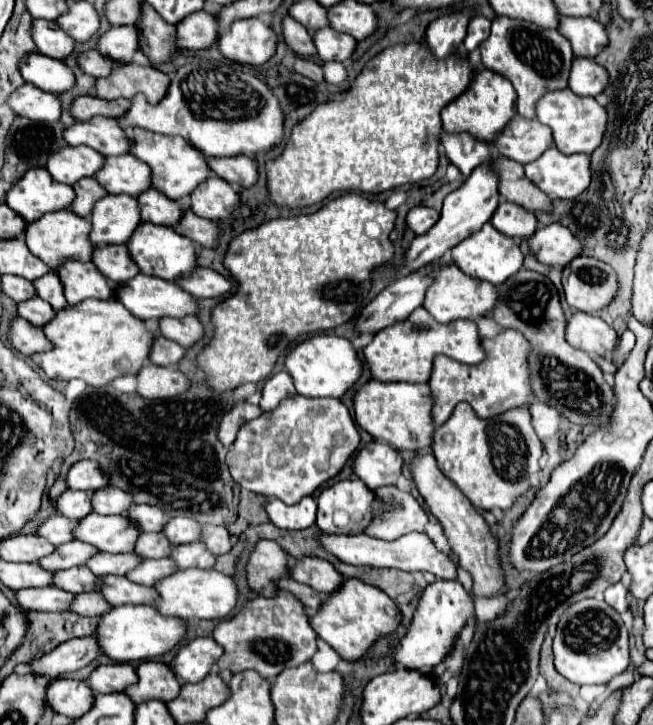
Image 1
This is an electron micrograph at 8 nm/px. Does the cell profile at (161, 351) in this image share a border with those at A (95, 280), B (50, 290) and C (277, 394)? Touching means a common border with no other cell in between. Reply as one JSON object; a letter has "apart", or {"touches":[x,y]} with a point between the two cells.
{"A":"apart","B":"apart","C":"apart"}

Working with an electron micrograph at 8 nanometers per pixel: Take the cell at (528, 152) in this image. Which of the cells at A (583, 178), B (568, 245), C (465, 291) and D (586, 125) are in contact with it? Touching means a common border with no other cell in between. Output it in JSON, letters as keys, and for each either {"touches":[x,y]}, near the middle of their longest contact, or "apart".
{"A":{"touches":[539,155]},"B":"apart","C":"apart","D":{"touches":[548,127]}}

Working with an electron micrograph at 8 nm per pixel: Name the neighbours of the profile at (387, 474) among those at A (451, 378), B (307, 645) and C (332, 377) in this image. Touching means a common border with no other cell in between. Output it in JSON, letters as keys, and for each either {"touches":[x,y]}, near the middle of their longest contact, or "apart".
{"A":"apart","B":"apart","C":"apart"}

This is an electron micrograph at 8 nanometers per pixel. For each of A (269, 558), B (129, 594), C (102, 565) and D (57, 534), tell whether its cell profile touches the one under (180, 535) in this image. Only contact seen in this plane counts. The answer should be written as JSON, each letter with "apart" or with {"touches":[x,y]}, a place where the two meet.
{"A":"apart","B":"apart","C":"apart","D":"apart"}

